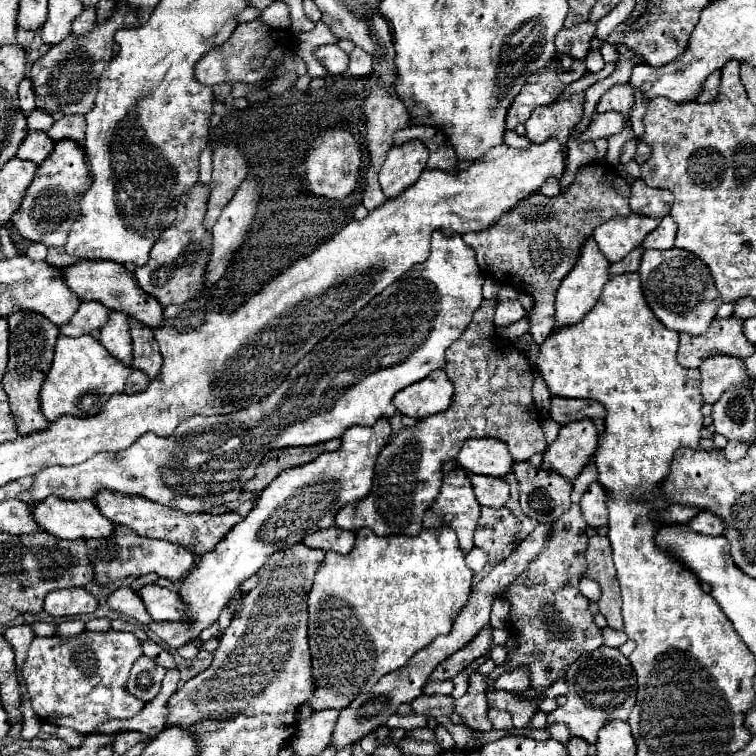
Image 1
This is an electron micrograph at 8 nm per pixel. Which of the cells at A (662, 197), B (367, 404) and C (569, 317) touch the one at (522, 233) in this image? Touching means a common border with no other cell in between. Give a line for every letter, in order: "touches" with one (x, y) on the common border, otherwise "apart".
A: touches (628, 198)
B: touches (474, 255)
C: touches (563, 279)

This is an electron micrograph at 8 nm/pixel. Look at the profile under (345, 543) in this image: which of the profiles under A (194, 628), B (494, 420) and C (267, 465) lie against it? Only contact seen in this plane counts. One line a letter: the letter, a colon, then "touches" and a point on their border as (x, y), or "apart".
A: touches (316, 531)
B: touches (344, 529)
C: apart

